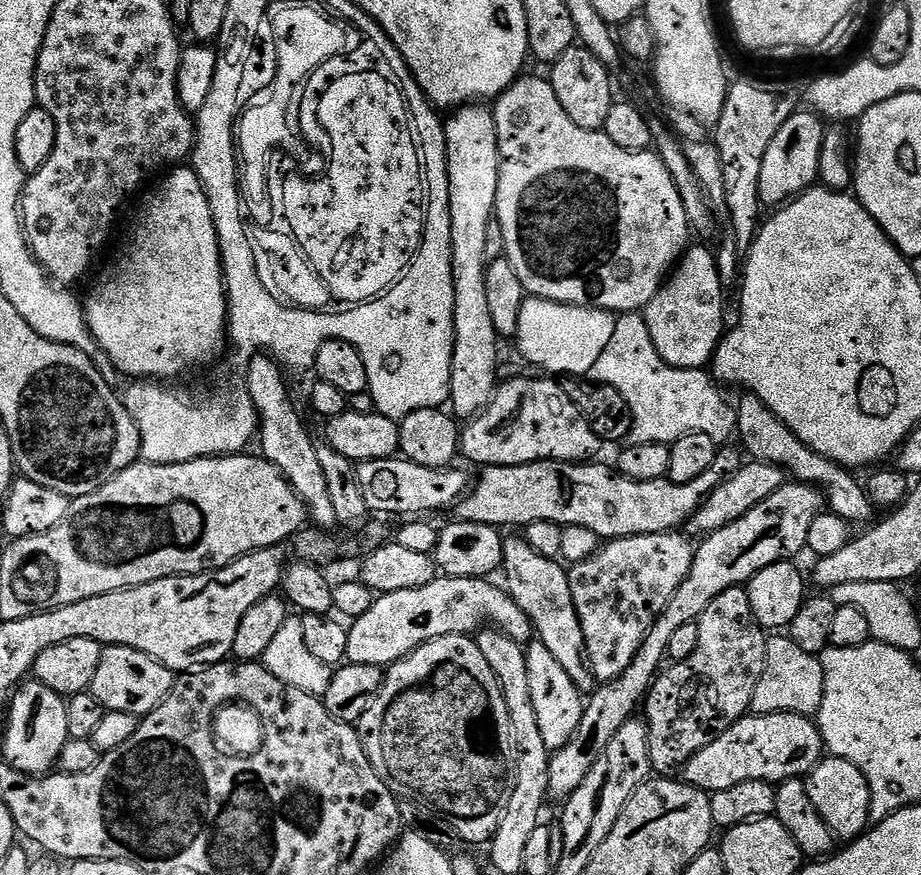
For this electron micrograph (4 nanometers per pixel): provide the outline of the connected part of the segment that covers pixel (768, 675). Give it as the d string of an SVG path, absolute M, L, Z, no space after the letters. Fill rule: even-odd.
M769 635L766 666L762 670L762 678L758 678L751 711L757 716L793 712L799 716L812 718L820 711L823 693L824 675L819 655L802 650L802 646L798 646L798 642L794 642L791 635Z

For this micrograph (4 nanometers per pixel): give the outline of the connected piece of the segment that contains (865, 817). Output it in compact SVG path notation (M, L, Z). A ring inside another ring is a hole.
M829 755L808 773L804 780L806 794L810 794L810 802L814 802L814 810L826 822L833 837L840 842L851 842L864 835L870 827L870 786L866 786L866 778L862 770L854 766L854 762L846 762L846 758Z

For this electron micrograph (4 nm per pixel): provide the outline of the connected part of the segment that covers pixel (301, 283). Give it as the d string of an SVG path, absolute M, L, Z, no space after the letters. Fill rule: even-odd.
M244 234L244 237L248 241L249 252L252 252L253 271L256 272L256 279L260 282L260 287L265 287L269 291L274 302L293 305L299 312L312 313L312 316L338 316L338 304L324 304L326 292L322 284L310 276L310 270L304 258L298 254L298 250L292 246L288 238L272 236L272 234Z

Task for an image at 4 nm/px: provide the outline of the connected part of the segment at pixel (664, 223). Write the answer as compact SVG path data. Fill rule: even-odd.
M521 75L494 101L494 122L498 134L498 150L500 151L500 177L498 178L498 198L496 199L496 217L501 222L499 230L505 239L505 257L518 270L518 278L522 278L522 286L529 297L537 300L553 300L559 304L582 306L583 308L601 308L613 314L639 313L658 294L666 277L676 267L681 256L689 247L690 229L685 207L682 204L678 187L675 186L666 170L662 158L655 151L631 152L622 150L622 146L614 146L610 138L603 132L582 130L582 126L574 126L562 110L562 102L558 102L558 94L554 94L551 79L540 76Z

